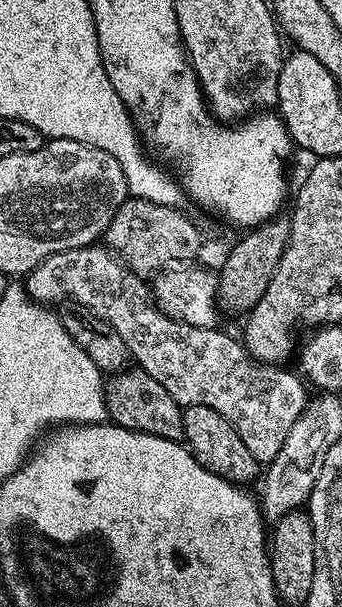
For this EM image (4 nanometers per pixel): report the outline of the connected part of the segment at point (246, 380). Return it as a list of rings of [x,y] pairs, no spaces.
[[[95,243],[60,251],[44,259],[32,272],[25,274],[24,288],[26,295],[39,305],[54,307],[69,298],[100,315],[104,323],[112,323],[112,327],[116,327],[116,335],[124,339],[137,368],[148,371],[148,375],[152,375],[152,379],[156,379],[156,383],[160,383],[160,387],[164,387],[164,391],[168,391],[168,395],[172,395],[172,399],[176,399],[179,405],[212,407],[212,411],[224,415],[224,419],[228,419],[228,423],[236,427],[236,435],[240,435],[244,447],[252,451],[258,462],[269,463],[276,459],[280,447],[284,447],[284,439],[292,429],[292,423],[300,419],[306,406],[308,392],[306,393],[307,386],[303,378],[297,372],[289,373],[286,367],[265,365],[262,361],[257,361],[239,338],[237,341],[236,338],[221,333],[221,328],[201,329],[172,319],[158,308],[152,300],[151,286],[142,281],[145,280],[119,260],[109,248]]]

